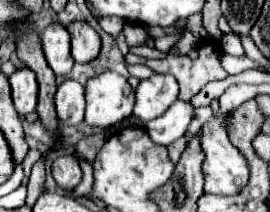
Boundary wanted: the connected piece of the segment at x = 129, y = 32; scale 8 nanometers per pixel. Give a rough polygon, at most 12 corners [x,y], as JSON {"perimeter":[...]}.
{"perimeter":[[125,23],[123,35],[129,47],[147,43],[147,31],[141,25]]}

